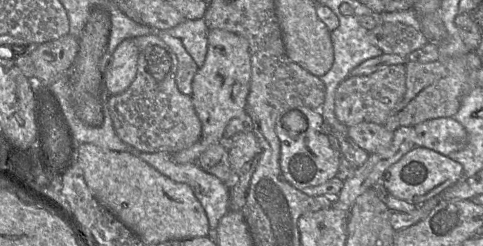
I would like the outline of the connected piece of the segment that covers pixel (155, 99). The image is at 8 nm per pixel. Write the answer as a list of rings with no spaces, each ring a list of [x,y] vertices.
[[[156,33],[133,38],[139,50],[136,76],[121,94],[110,95],[108,108],[119,138],[142,152],[175,153],[200,140],[201,121],[191,96],[179,91],[176,84],[177,58]]]

